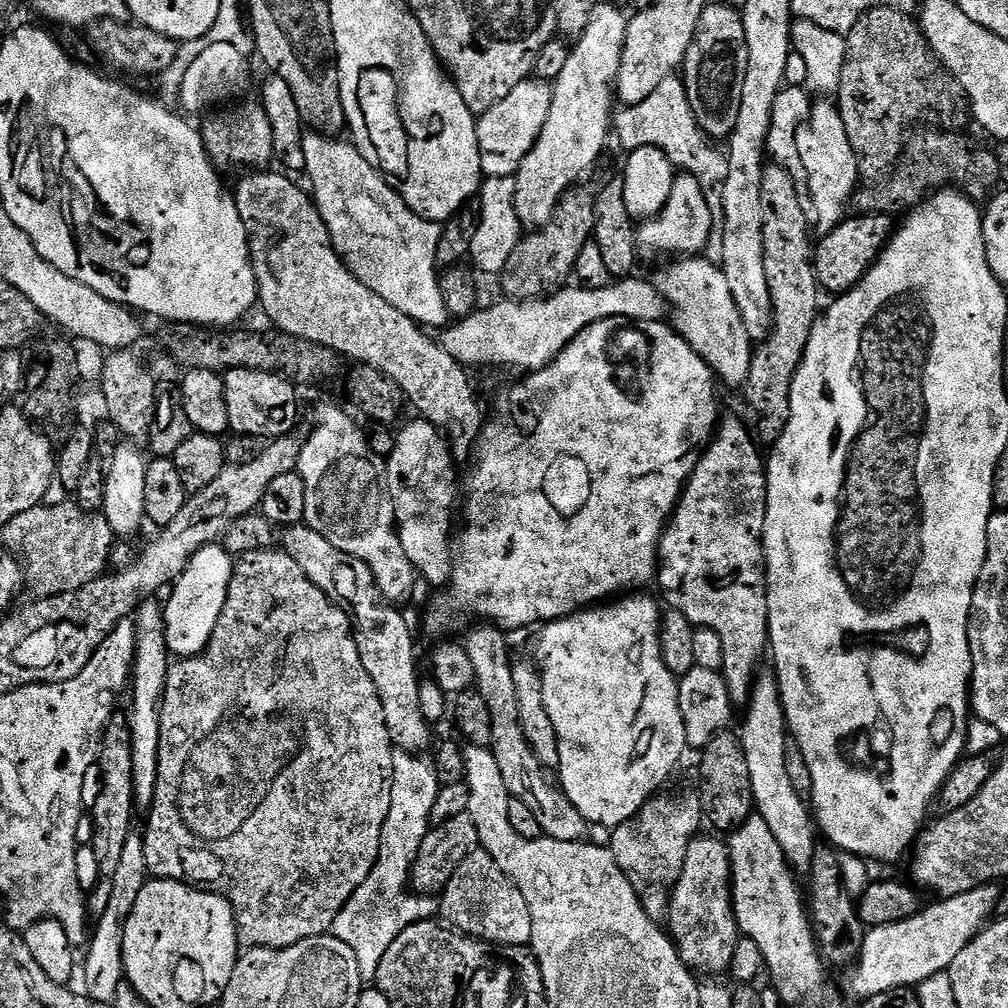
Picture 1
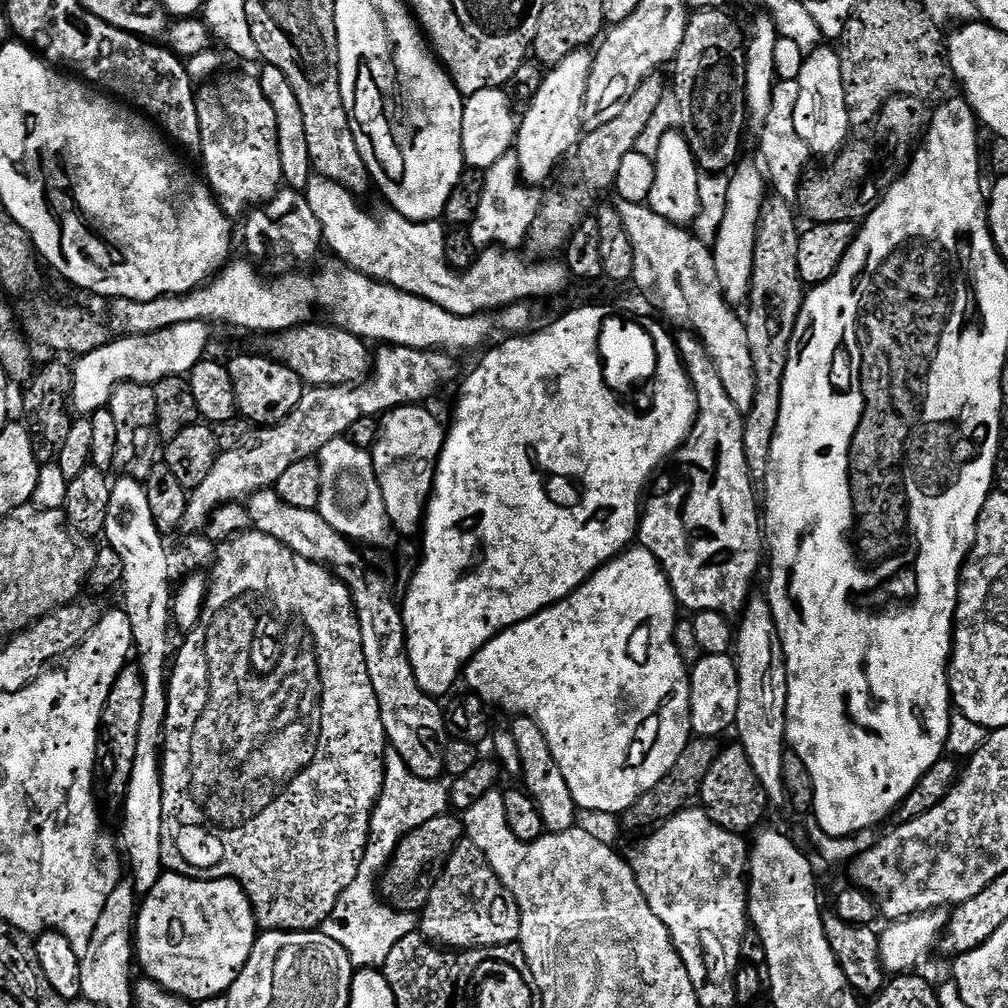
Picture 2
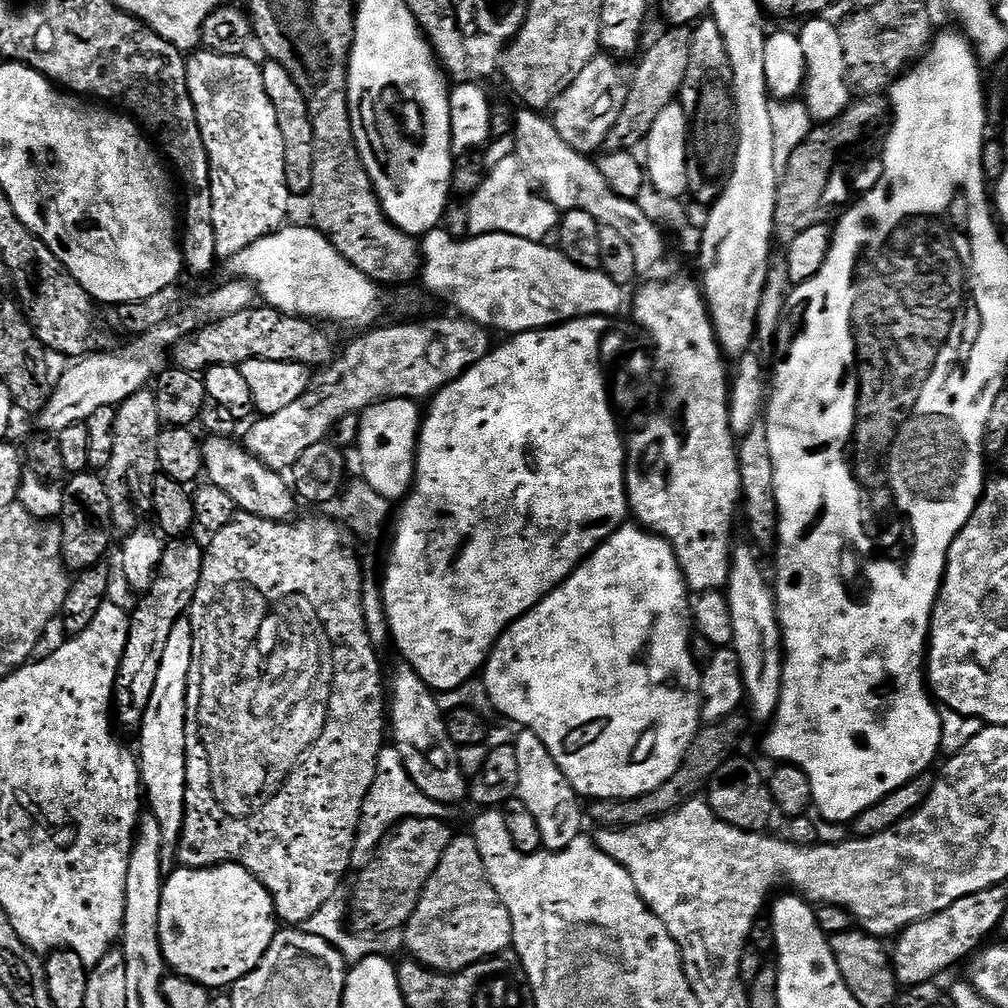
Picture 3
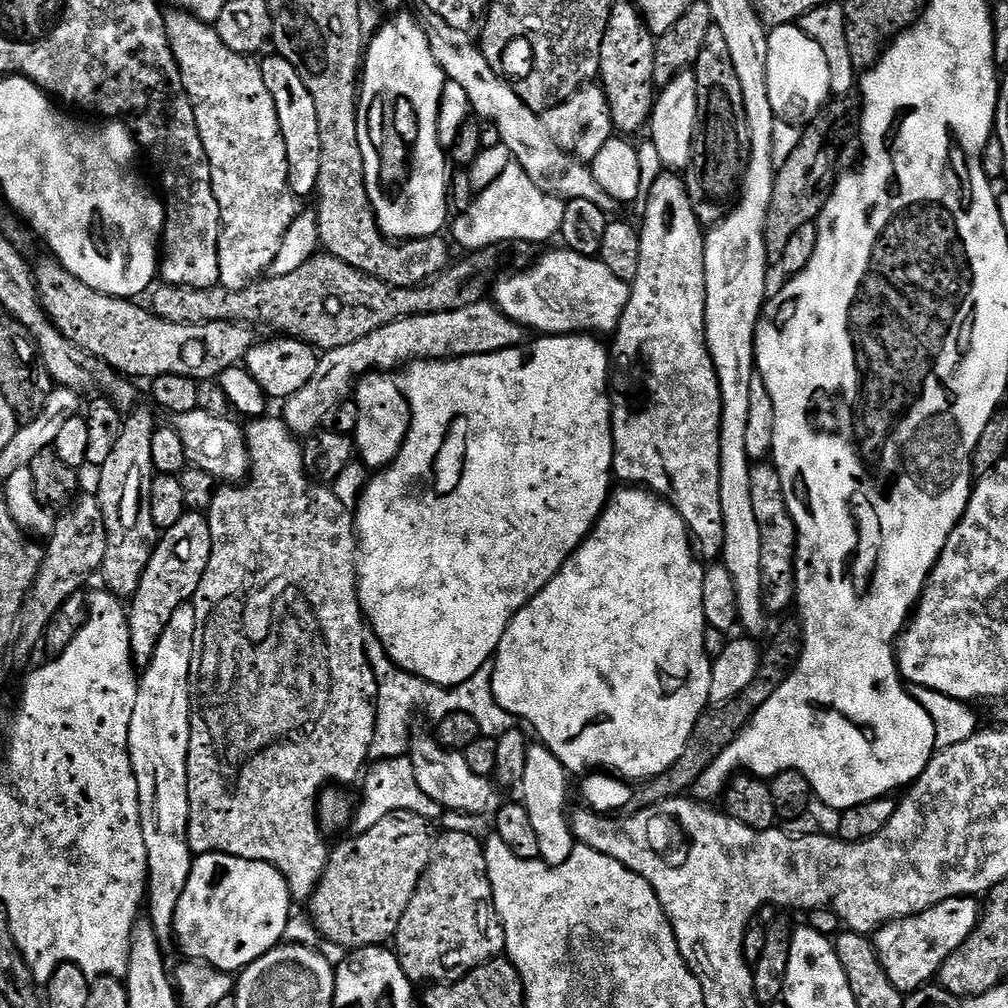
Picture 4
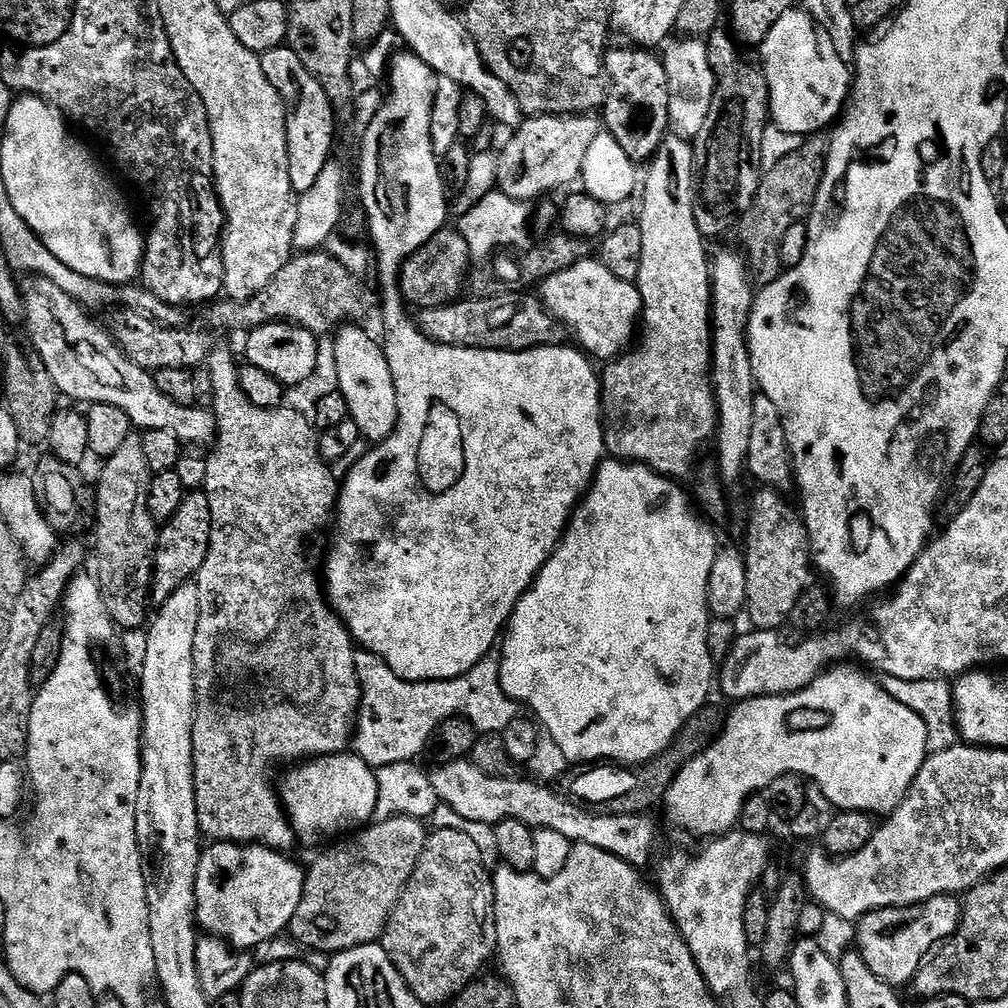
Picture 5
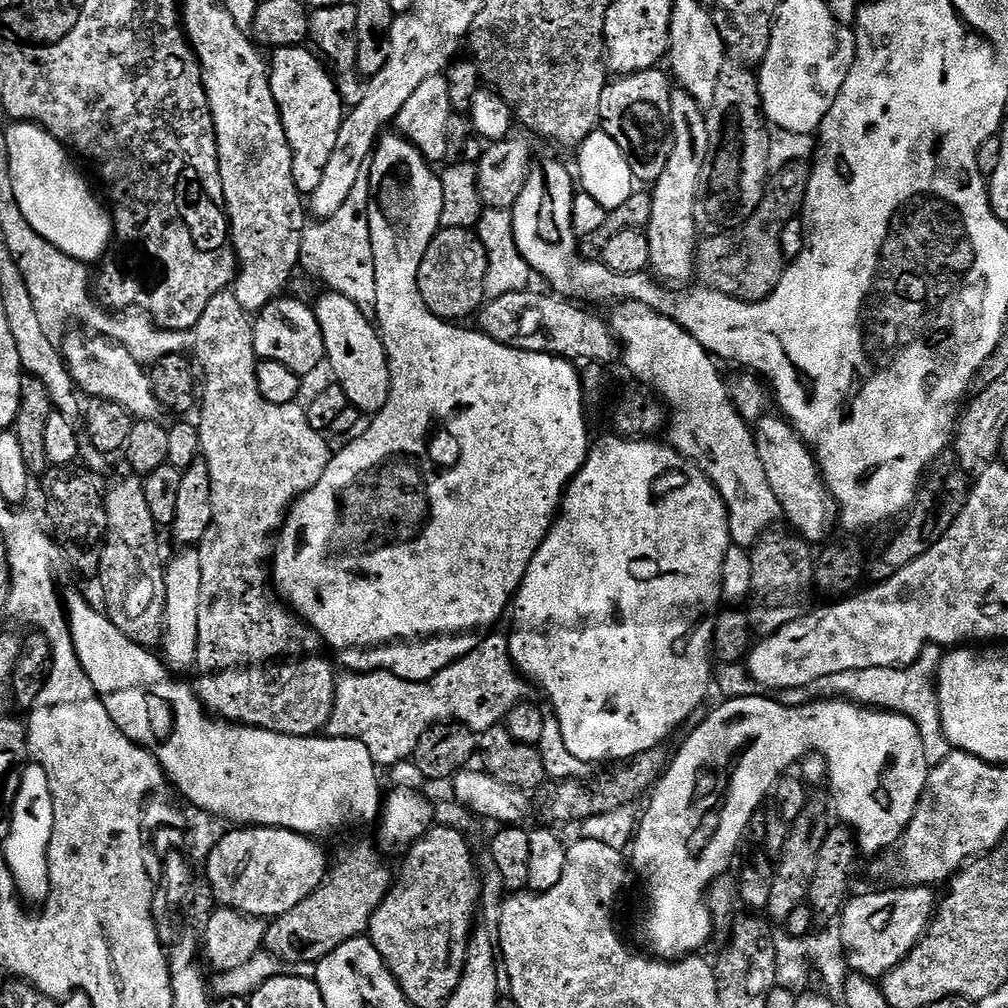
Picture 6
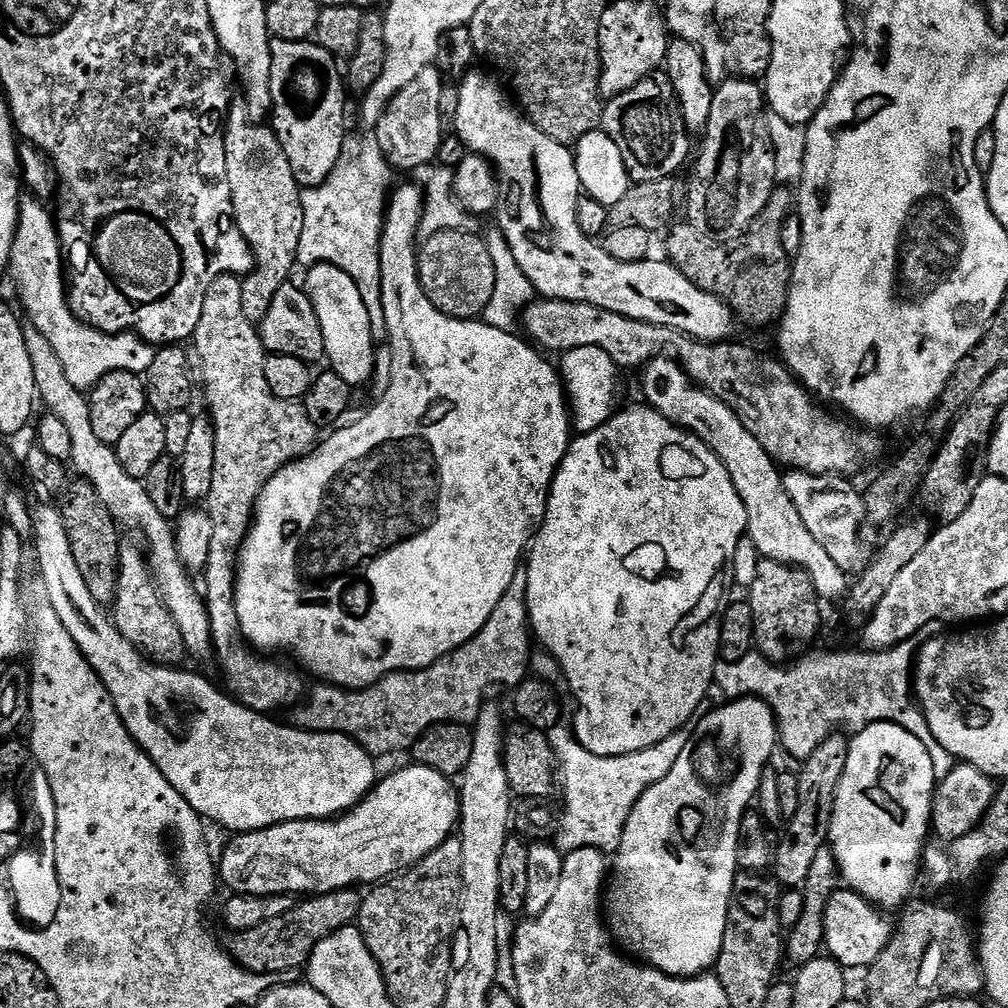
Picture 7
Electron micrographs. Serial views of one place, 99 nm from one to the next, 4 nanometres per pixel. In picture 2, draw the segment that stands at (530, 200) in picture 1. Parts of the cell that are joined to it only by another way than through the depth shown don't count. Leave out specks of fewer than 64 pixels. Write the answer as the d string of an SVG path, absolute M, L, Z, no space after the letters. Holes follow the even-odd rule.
M588 50L570 54L545 75L538 94L535 94L533 100L523 109L524 116L522 112L514 155L520 163L520 179L525 184L540 186L536 184L546 183L551 178L556 163L564 155L567 157L580 143L581 135L585 131L584 103L593 61L593 53Z

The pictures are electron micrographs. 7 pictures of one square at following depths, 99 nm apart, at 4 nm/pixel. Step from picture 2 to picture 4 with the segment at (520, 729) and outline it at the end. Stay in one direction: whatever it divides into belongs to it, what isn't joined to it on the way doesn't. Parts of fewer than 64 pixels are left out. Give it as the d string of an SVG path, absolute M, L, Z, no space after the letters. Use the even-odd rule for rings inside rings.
M539 742L529 743L526 750L526 774L522 774L519 791L524 792L522 803L530 814L530 823L538 833L540 859L545 864L566 862L566 858L570 858L577 845L568 813L568 779L568 769L562 766L562 762L558 762L558 758L554 758L554 754L546 745Z

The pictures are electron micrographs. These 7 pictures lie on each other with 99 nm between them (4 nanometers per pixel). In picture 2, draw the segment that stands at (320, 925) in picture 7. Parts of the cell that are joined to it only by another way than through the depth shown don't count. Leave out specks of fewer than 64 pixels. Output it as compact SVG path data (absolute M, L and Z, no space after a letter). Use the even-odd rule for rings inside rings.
M452 814L430 818L410 834L400 840L392 862L382 877L382 896L397 912L423 913L426 902L434 890L437 880L444 873L444 867L452 856L452 851L465 839L464 825Z

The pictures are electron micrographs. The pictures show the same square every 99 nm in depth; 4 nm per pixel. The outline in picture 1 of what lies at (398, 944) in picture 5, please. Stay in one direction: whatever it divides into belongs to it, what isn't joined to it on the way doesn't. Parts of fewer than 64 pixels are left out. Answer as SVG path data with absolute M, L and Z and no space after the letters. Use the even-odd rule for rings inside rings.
M479 846L473 847L468 855L454 870L450 882L438 900L438 908L443 919L451 927L477 938L483 938L489 944L531 945L532 919L530 906L522 898L522 890L494 862L489 852Z

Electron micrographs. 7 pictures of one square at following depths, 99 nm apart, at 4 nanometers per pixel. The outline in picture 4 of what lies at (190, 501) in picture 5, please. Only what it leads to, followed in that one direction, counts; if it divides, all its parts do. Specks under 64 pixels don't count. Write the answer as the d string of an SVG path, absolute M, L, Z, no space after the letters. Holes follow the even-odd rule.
M186 511L182 518L178 518L175 526L163 529L150 562L142 574L142 582L138 582L138 590L130 597L126 608L132 651L131 663L137 669L147 668L154 658L154 650L158 650L158 638L162 638L162 630L166 630L170 618L174 618L174 610L178 610L178 606L189 603L195 597L202 582L202 574L206 574L211 553L212 539L205 513Z

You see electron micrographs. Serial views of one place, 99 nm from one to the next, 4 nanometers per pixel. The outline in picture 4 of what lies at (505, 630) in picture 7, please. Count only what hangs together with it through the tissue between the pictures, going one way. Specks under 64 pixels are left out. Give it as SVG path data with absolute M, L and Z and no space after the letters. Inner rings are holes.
M369 635L365 639L364 649L376 679L376 725L371 755L373 761L393 760L399 756L409 755L410 741L414 735L412 715L415 712L425 712L432 722L444 720L455 712L468 714L478 722L478 730L484 738L495 738L506 734L506 730L517 727L516 717L502 710L502 706L498 706L494 698L491 663L484 664L482 670L474 674L474 678L466 678L466 682L453 688L443 688L402 671L386 654L382 642L378 642L376 636Z

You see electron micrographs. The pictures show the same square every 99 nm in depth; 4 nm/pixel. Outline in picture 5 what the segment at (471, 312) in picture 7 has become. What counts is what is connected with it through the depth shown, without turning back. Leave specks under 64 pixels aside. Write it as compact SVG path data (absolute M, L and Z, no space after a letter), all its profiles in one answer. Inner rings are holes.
M445 226L405 260L404 267L400 269L400 294L416 310L441 308L443 304L453 303L461 299L463 292L460 291L463 288L465 291L469 283L471 264L474 264L474 258L470 254L470 246L466 246L466 238L462 238L455 227Z

